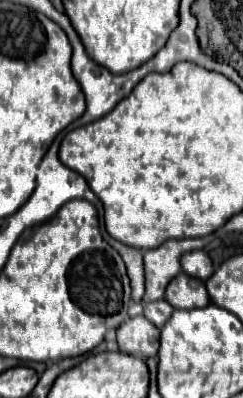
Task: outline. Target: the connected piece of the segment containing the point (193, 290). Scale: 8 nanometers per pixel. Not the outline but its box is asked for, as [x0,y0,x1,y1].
[165,275,209,309]

